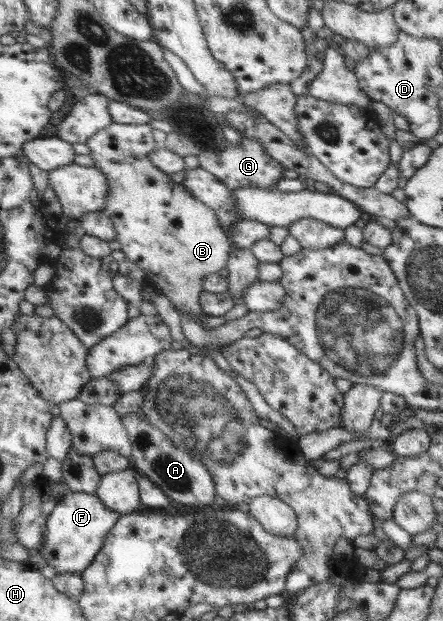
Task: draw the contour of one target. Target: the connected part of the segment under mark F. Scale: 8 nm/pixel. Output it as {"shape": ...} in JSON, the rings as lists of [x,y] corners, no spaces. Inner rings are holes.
{"shape":[[[68,492],[50,516],[48,538],[39,552],[58,573],[83,575],[104,550],[108,535],[121,517],[122,514],[109,508],[98,494]]]}

